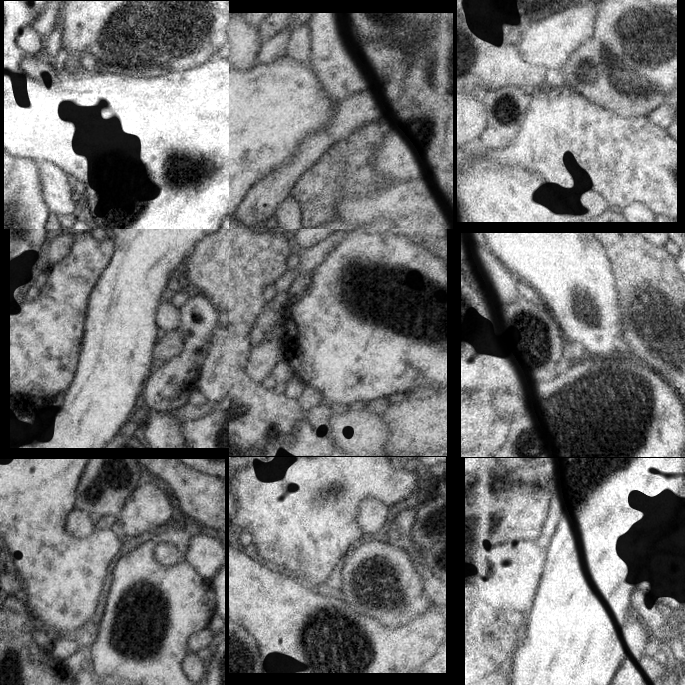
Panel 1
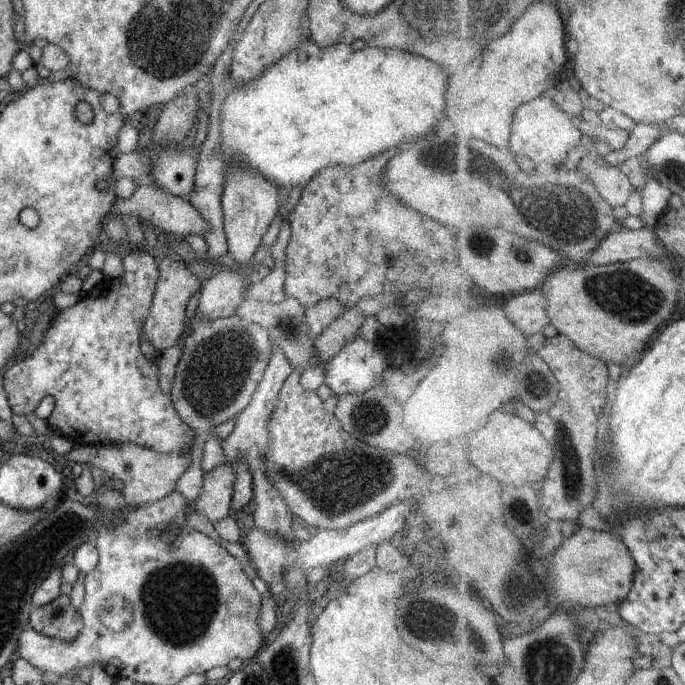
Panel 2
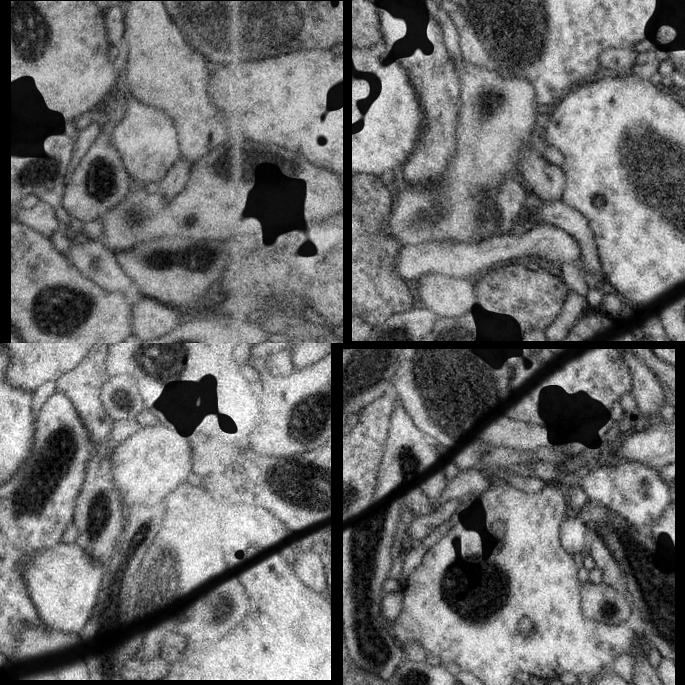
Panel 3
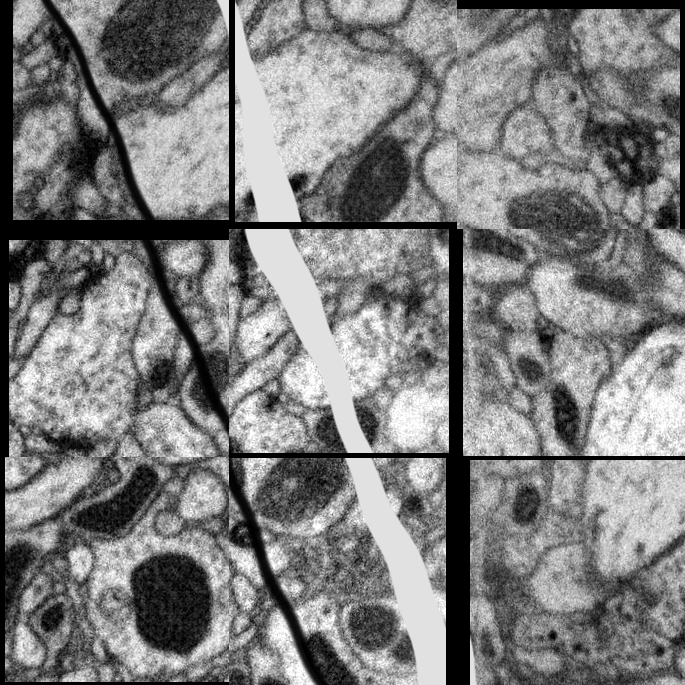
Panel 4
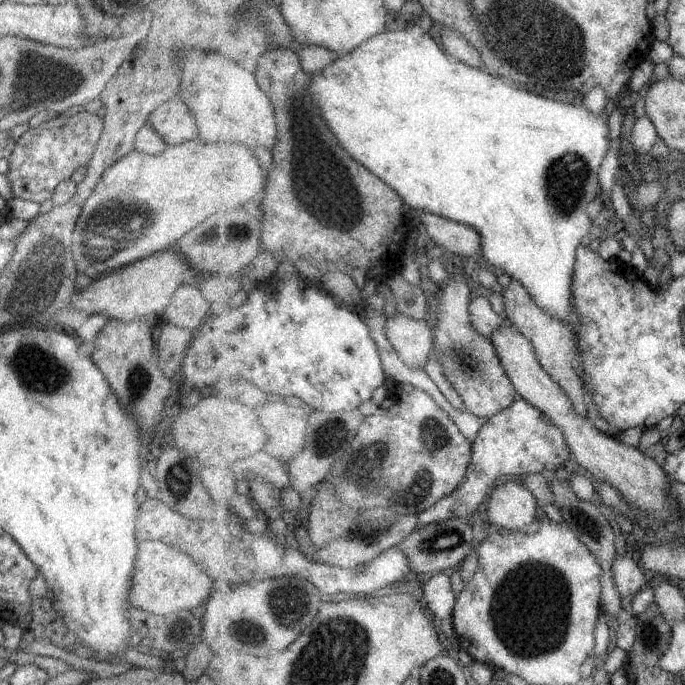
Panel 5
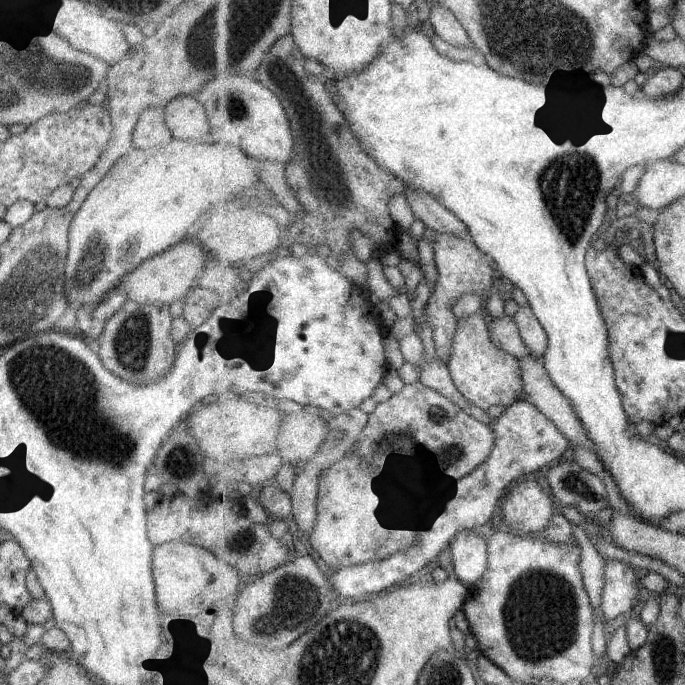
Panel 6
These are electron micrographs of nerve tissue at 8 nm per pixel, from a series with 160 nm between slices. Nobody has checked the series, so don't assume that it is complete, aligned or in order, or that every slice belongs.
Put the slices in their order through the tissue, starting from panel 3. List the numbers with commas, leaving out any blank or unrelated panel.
3, 2, 4, 5, 6, 1

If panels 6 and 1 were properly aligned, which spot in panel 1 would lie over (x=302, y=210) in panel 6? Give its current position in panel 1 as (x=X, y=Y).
(x=392, y=216)

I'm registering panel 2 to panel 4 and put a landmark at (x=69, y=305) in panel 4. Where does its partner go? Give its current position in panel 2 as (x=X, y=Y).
(x=59, y=296)

